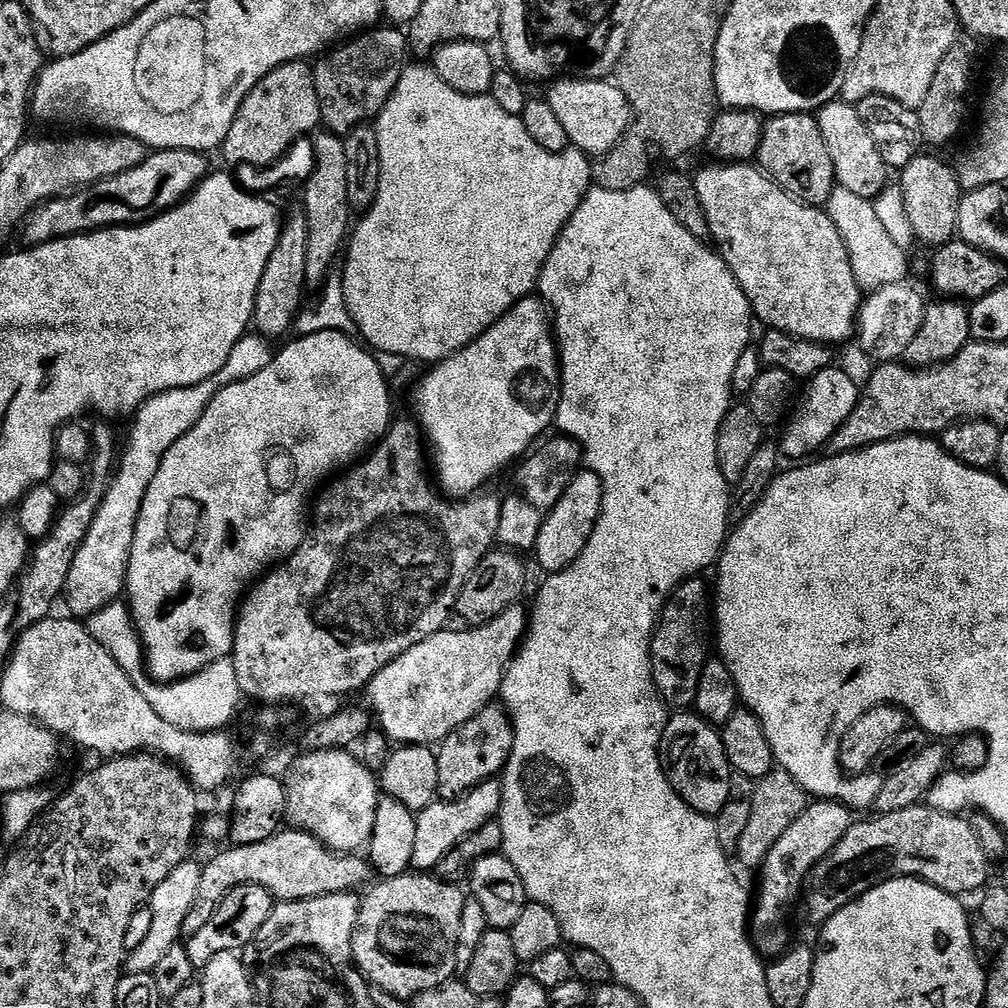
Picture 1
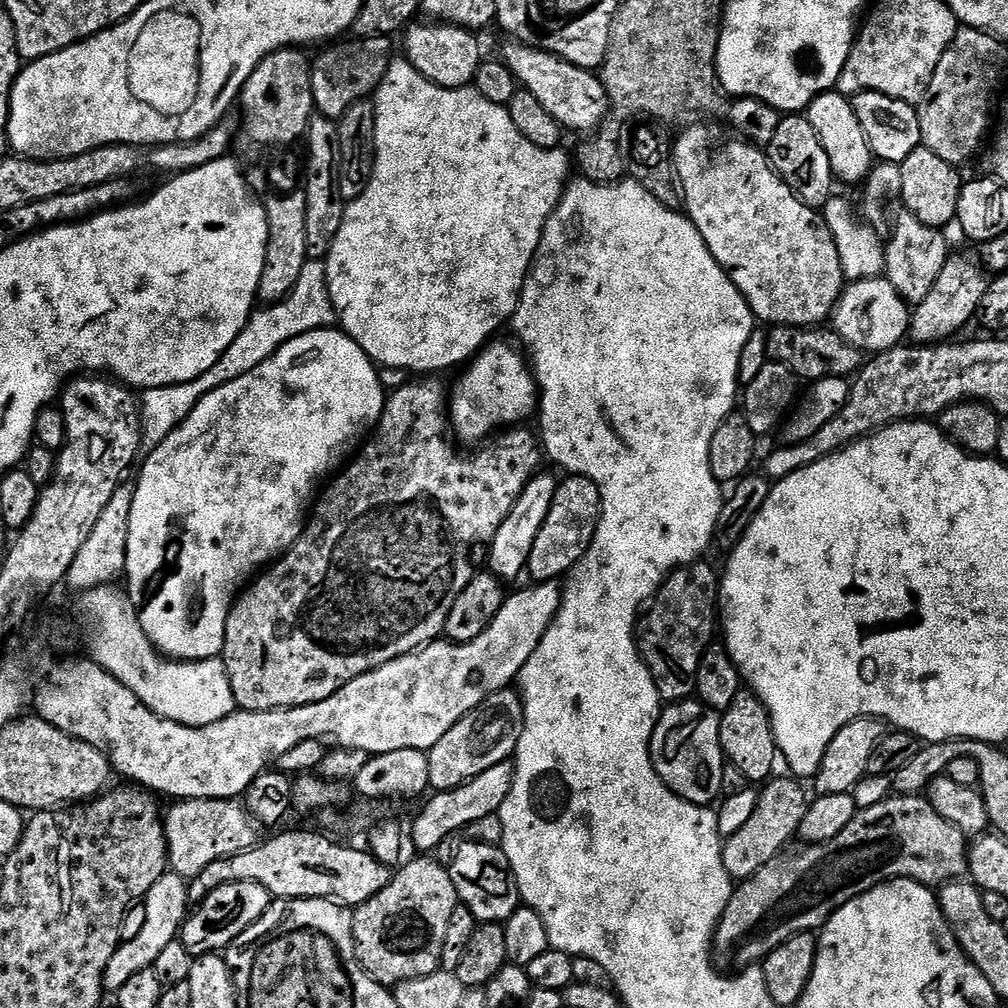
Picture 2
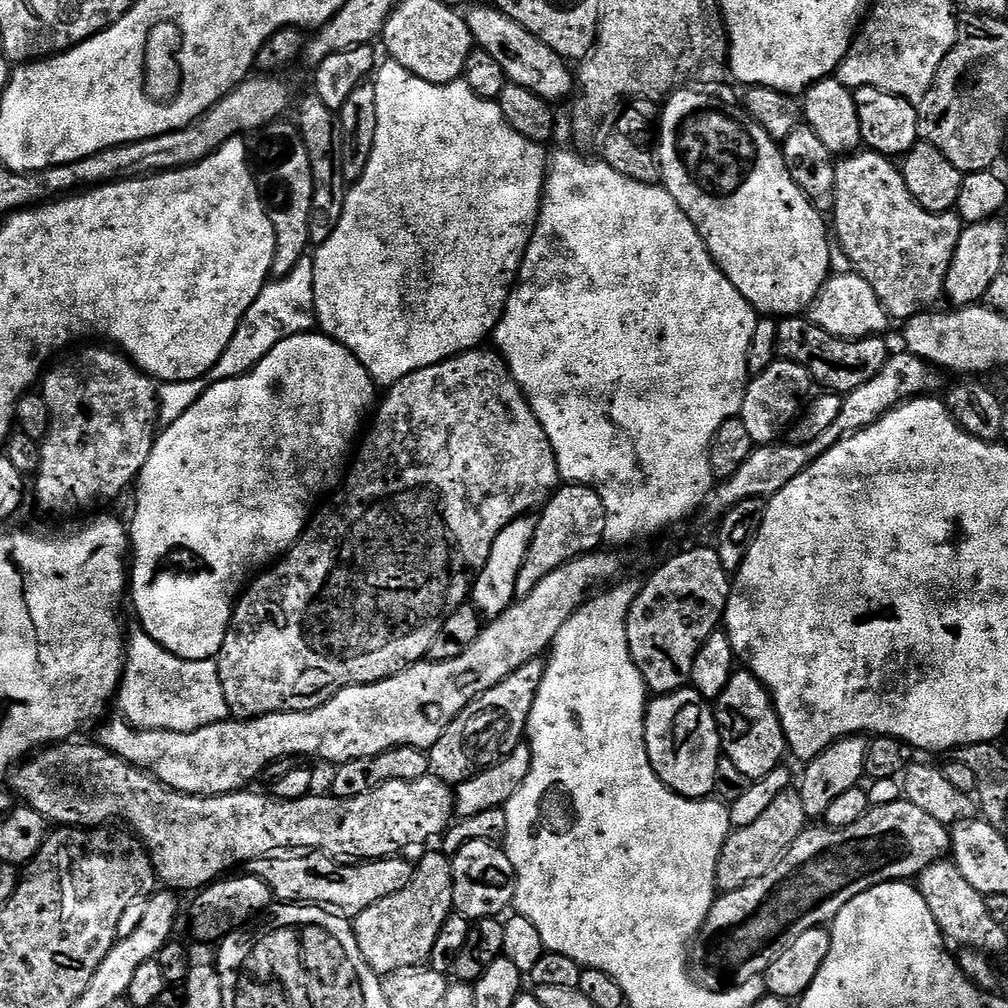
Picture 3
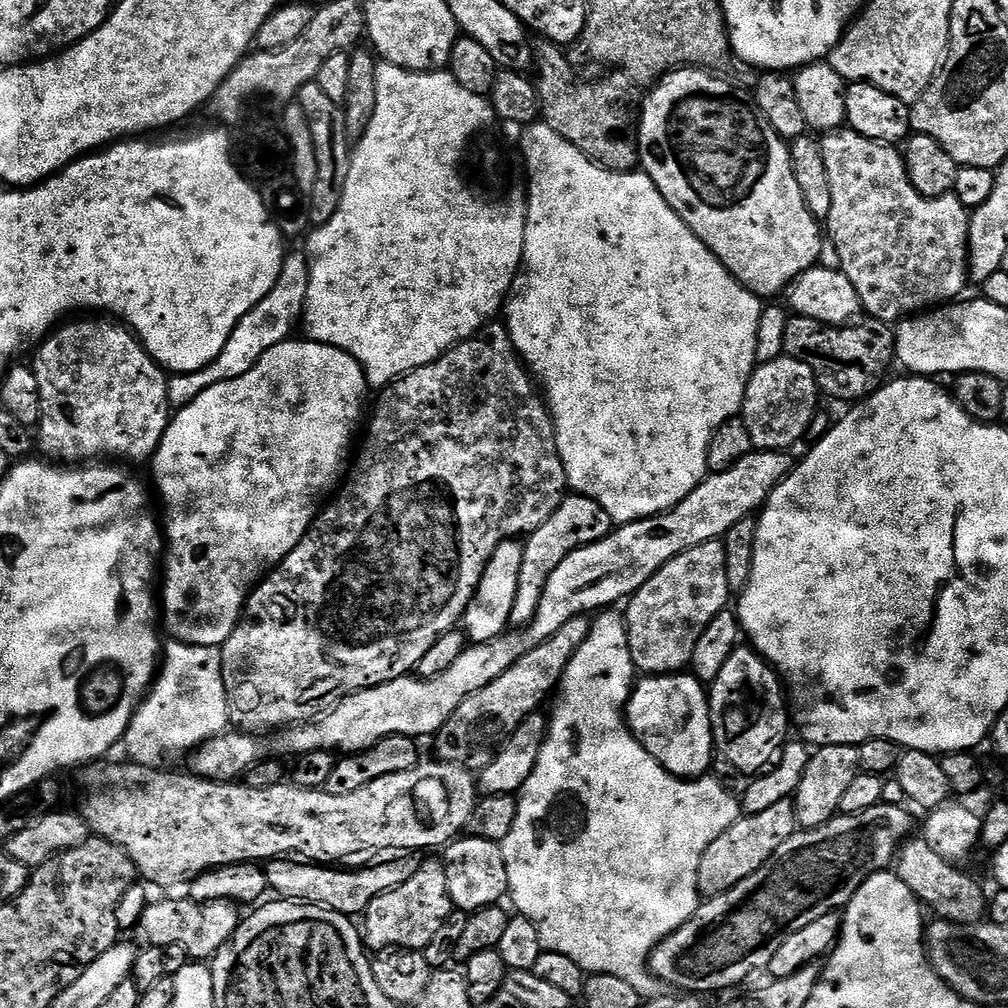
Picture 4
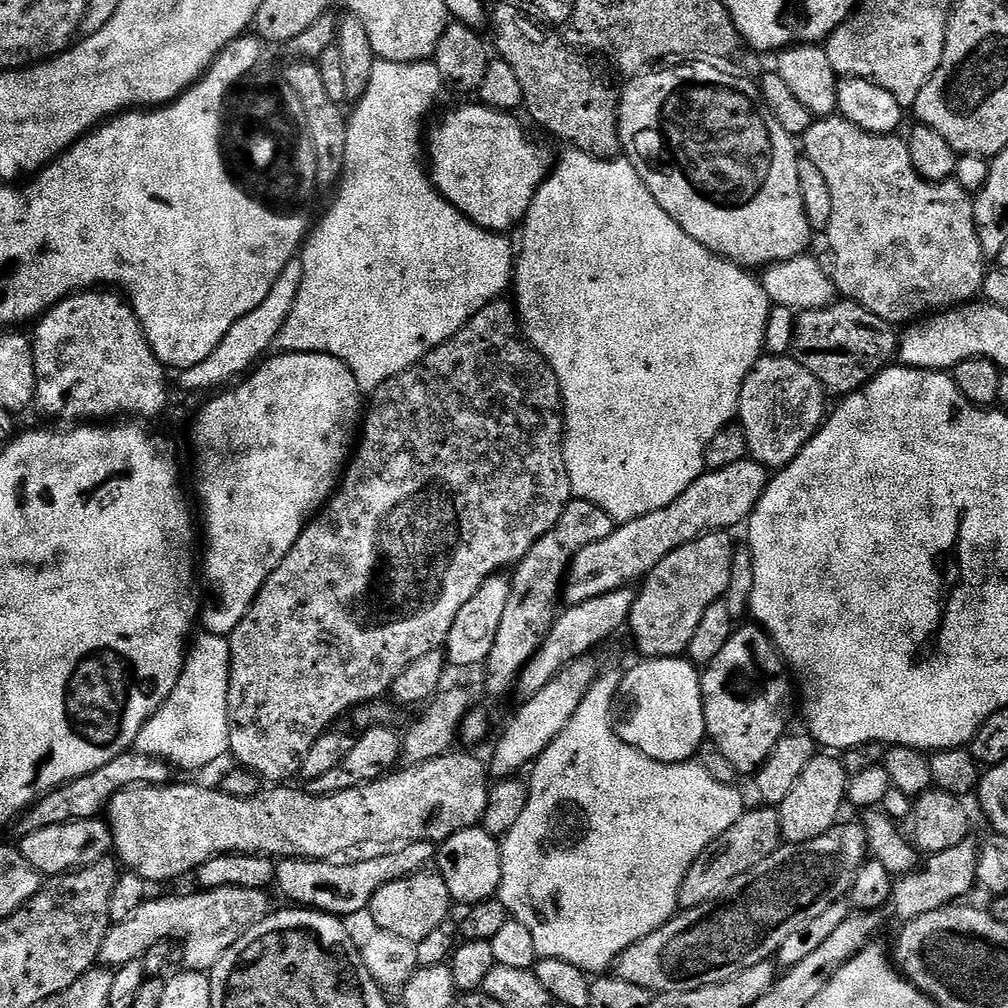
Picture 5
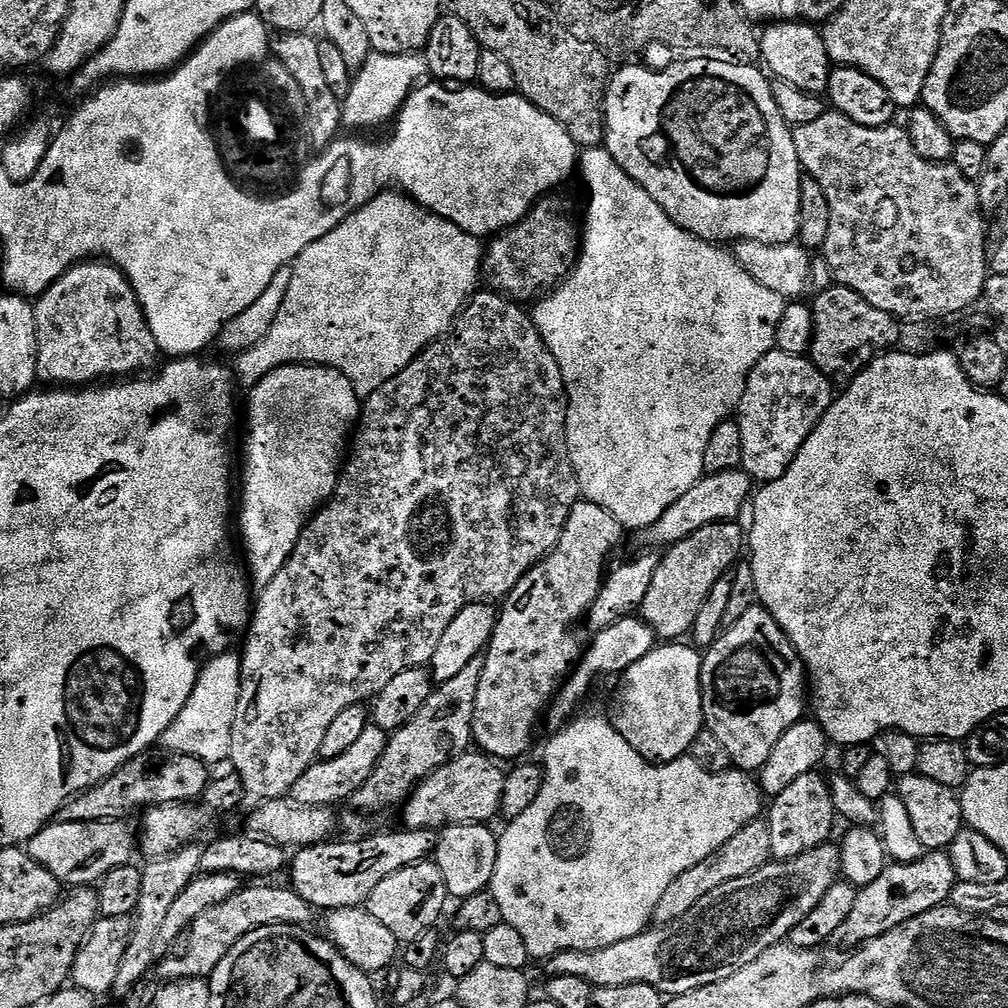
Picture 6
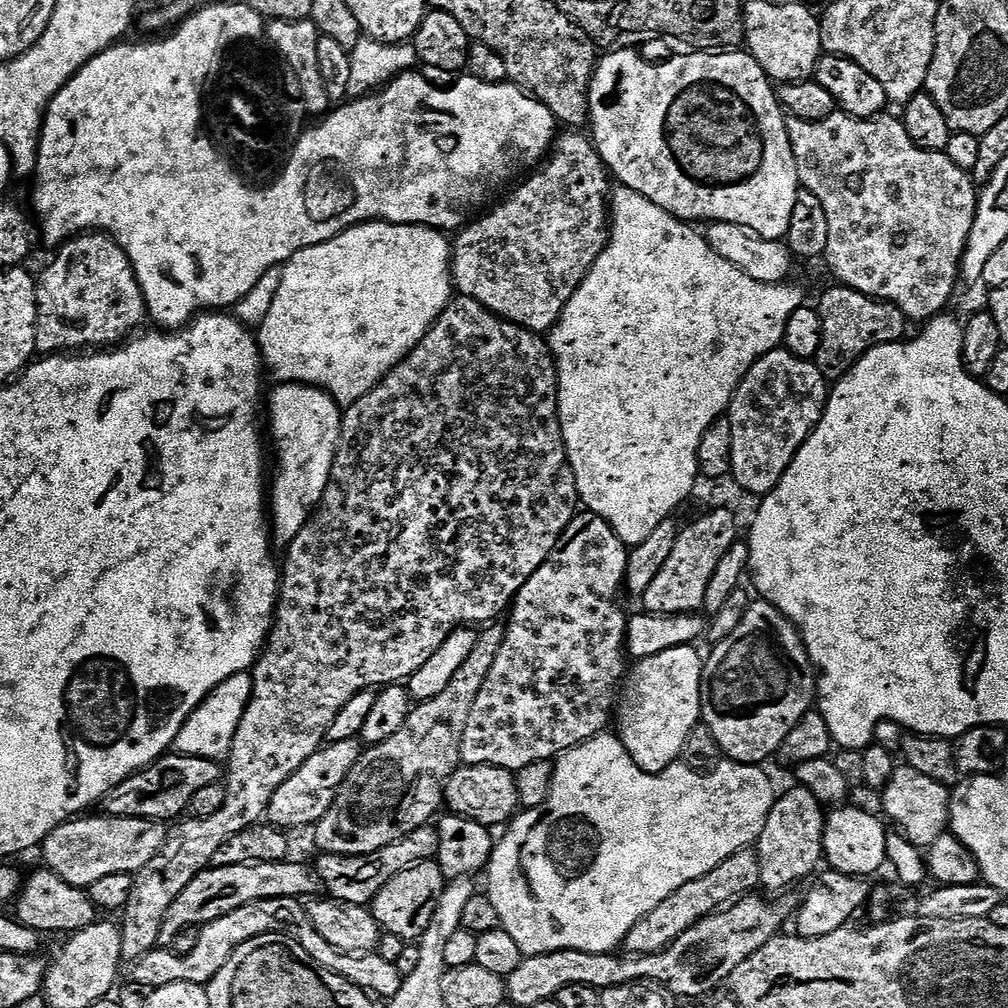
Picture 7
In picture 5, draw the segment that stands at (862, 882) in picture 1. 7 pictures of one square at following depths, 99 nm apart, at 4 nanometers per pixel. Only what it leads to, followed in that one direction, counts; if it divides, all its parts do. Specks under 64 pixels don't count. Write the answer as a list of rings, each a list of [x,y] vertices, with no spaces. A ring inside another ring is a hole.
[[[836,823],[833,828],[826,830],[826,834],[818,834],[818,838],[814,838],[805,844],[785,843],[777,852],[770,854],[770,858],[766,858],[766,862],[758,862],[758,866],[754,866],[754,870],[750,870],[746,874],[734,878],[734,882],[730,882],[728,889],[720,893],[715,900],[706,902],[697,908],[681,911],[679,914],[673,916],[657,932],[650,933],[646,938],[634,942],[634,946],[627,948],[615,962],[614,975],[626,982],[634,982],[634,986],[642,986],[647,992],[659,994],[661,992],[681,992],[682,990],[702,990],[702,986],[714,986],[718,982],[726,982],[730,978],[734,978],[742,970],[750,970],[750,966],[758,966],[759,964],[771,961],[775,957],[778,946],[782,946],[782,942],[786,942],[786,937],[793,930],[798,930],[806,922],[811,922],[816,915],[823,914],[830,906],[834,906],[834,902],[845,899],[851,893],[854,886],[854,878],[858,874],[858,870],[869,859],[868,834],[864,831],[863,823],[844,823]]]

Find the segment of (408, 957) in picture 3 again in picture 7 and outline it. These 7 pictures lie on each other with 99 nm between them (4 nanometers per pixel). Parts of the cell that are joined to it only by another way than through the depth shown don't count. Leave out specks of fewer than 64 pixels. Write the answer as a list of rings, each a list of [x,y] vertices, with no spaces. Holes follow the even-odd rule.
[[[435,859],[416,864],[413,868],[402,870],[402,874],[394,874],[370,905],[372,916],[380,924],[385,933],[388,932],[400,942],[419,941],[422,934],[426,934],[426,926],[430,926],[434,918],[434,910],[438,910],[438,902],[442,899],[446,877]]]

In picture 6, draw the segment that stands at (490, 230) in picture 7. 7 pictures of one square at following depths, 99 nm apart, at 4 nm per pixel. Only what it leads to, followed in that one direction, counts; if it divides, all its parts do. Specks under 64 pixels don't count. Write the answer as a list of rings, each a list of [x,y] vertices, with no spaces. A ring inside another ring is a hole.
[[[552,194],[539,200],[528,211],[526,218],[522,218],[522,222],[518,222],[515,228],[507,228],[487,245],[482,272],[486,277],[487,287],[491,291],[498,292],[500,295],[517,302],[525,302],[524,300],[532,302],[551,292],[553,288],[563,284],[568,279],[568,274],[575,268],[580,254],[582,228],[577,221],[576,224],[572,221],[572,216],[568,213],[567,202],[559,200],[558,197],[559,195]]]

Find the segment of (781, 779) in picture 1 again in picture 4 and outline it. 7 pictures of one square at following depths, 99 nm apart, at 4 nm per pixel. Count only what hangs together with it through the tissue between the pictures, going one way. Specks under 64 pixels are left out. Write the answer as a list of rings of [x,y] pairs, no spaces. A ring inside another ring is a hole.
[[[791,799],[778,802],[762,814],[744,814],[739,820],[734,820],[729,828],[706,846],[706,854],[702,854],[702,862],[698,862],[698,890],[701,897],[711,898],[718,894],[726,894],[726,890],[734,890],[738,882],[746,882],[750,874],[762,870],[766,862],[790,838],[798,831],[796,823],[796,806]]]

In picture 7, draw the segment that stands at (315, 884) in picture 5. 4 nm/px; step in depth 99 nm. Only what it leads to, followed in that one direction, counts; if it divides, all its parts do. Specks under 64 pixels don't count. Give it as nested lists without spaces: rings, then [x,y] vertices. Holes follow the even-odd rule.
[[[428,825],[426,827],[420,827],[418,830],[414,832],[414,834],[410,834],[406,838],[402,838],[398,842],[394,842],[390,846],[386,846],[382,850],[378,850],[374,854],[366,854],[365,856],[339,856],[338,854],[324,854],[319,858],[320,861],[315,861],[314,867],[316,869],[316,873],[320,876],[320,882],[323,888],[323,891],[327,893],[329,897],[333,900],[341,900],[343,904],[363,904],[365,906],[371,905],[372,899],[376,897],[378,894],[378,890],[382,890],[382,886],[386,886],[386,882],[390,882],[390,878],[394,878],[394,874],[402,874],[402,870],[406,870],[407,868],[413,868],[416,864],[424,863],[427,860],[435,859],[440,853],[440,832],[439,829],[435,825]]]

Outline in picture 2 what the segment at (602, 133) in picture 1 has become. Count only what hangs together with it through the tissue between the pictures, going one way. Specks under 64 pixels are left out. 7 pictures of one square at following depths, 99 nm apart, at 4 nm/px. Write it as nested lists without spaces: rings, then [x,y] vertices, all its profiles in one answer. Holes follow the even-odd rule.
[[[508,43],[512,44],[505,46],[502,59],[516,75],[519,87],[534,94],[534,98],[538,98],[538,102],[542,102],[542,107],[554,114],[554,118],[558,118],[565,130],[572,131],[573,128],[576,132],[592,132],[607,118],[608,112],[610,116],[608,92],[595,71],[574,66],[540,48],[531,48],[528,44]]]

